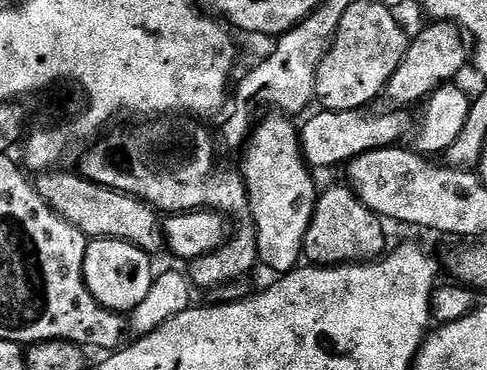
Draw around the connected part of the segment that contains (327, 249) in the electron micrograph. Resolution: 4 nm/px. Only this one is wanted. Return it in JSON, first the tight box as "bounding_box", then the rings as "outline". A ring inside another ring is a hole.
{"bounding_box":[302,185,387,267],"outline":[[[342,185],[323,188],[318,194],[315,213],[302,247],[303,258],[311,264],[329,267],[343,263],[369,263],[387,252],[383,220],[355,195],[353,189]]]}

